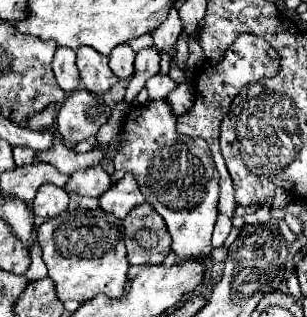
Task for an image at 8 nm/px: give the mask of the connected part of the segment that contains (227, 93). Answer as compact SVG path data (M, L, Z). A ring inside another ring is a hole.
M243 33L241 37L237 37L237 41L225 51L225 57L219 63L211 63L205 61L203 69L195 75L195 103L193 107L181 115L177 119L177 133L181 135L189 135L189 137L201 137L209 143L217 171L219 171L219 187L221 187L221 195L219 195L219 213L231 215L237 207L235 197L233 197L233 183L229 177L229 171L225 167L223 155L221 155L221 147L219 147L219 129L221 129L221 121L229 111L229 105L233 101L233 97L239 93L239 89L243 89L245 85L265 79L265 77L275 77L281 69L281 59L277 57L277 51L263 39L257 37L253 33Z

